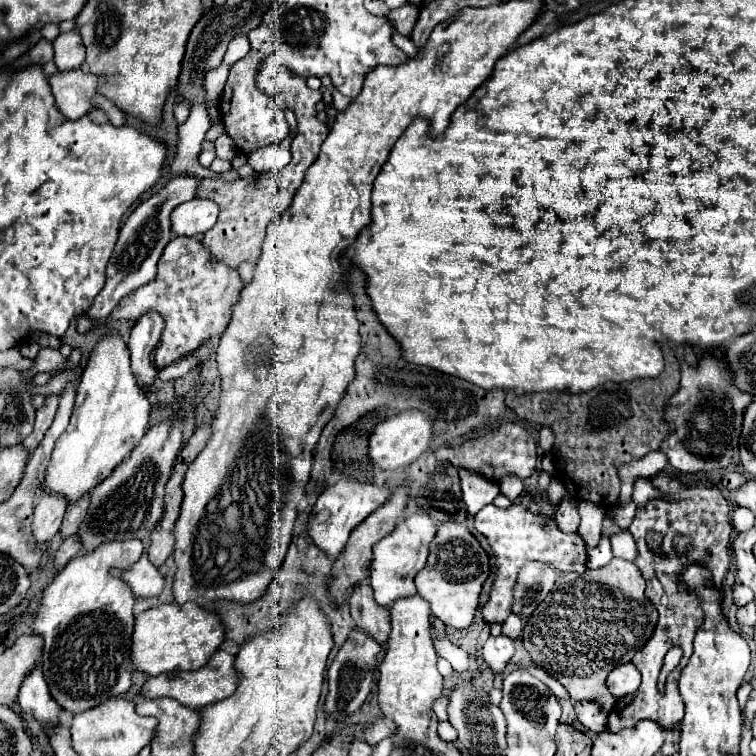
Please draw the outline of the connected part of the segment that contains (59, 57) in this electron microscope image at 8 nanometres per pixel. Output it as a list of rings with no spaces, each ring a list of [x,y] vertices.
[[[77,30],[59,34],[53,40],[53,48],[55,48],[55,64],[59,70],[71,70],[85,62],[85,46]]]

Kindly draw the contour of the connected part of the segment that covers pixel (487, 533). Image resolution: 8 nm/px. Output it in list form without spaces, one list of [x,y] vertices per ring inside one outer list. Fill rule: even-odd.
[[[487,504],[475,514],[475,528],[489,540],[495,552],[497,578],[489,592],[489,602],[483,606],[483,618],[487,622],[503,622],[511,614],[513,604],[513,586],[517,582],[519,570],[529,560],[551,562],[553,568],[561,572],[585,572],[587,570],[587,546],[579,534],[565,534],[557,528],[555,518],[533,514],[521,504],[513,504],[507,510]]]

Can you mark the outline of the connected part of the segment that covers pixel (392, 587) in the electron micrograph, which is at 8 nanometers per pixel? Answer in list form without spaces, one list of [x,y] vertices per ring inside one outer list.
[[[419,512],[413,514],[397,524],[397,528],[387,534],[375,548],[373,548],[373,562],[371,562],[371,588],[375,592],[375,600],[381,606],[391,606],[393,600],[401,596],[415,594],[413,578],[425,566],[429,556],[429,544],[435,538],[437,526],[429,514]]]

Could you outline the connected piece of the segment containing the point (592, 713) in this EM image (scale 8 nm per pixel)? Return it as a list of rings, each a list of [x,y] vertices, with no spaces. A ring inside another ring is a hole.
[[[573,702],[573,706],[579,722],[589,730],[599,734],[607,728],[607,714],[601,712],[601,708],[595,702]]]

